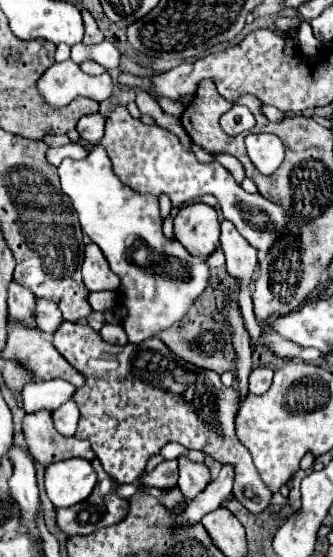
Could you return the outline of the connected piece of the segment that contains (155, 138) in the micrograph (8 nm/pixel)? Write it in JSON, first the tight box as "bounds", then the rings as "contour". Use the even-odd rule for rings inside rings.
{"bounds":[101,106,289,252],"contour":[[[117,106],[111,116],[107,118],[105,124],[105,136],[101,140],[105,146],[111,162],[113,162],[113,172],[115,176],[123,182],[129,184],[133,190],[139,194],[153,194],[159,196],[161,192],[169,194],[173,206],[185,204],[195,200],[197,196],[203,194],[215,194],[225,220],[233,222],[239,234],[259,252],[269,252],[269,248],[283,238],[283,230],[289,226],[289,216],[287,212],[271,202],[265,200],[261,194],[249,194],[245,192],[239,184],[235,184],[231,172],[221,166],[219,162],[211,164],[201,164],[197,162],[193,152],[187,152],[175,134],[167,132],[165,128],[159,126],[145,126],[141,120],[135,120],[129,116],[125,106]]]}

